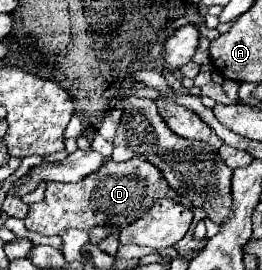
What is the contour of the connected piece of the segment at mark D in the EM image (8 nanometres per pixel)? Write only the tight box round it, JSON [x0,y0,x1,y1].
[24,158,172,254]

